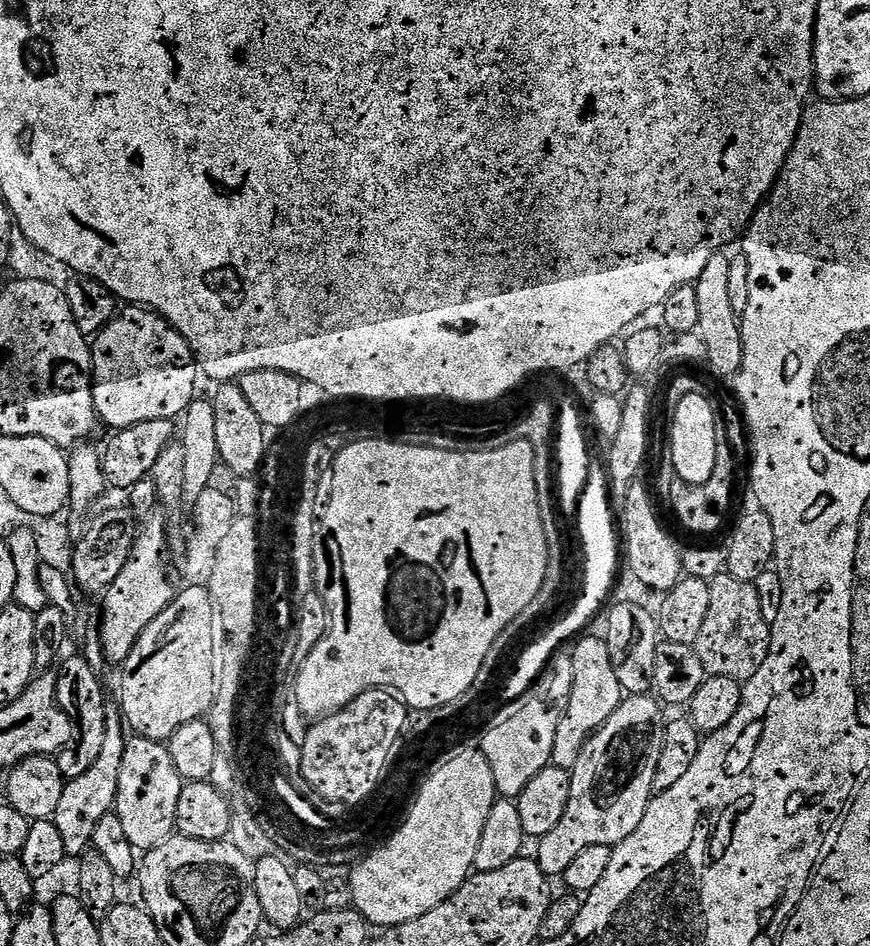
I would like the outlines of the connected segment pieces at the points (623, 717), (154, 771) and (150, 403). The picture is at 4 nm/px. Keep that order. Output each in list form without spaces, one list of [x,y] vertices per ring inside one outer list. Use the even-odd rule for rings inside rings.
[[[632,694],[621,699],[618,710],[614,710],[608,721],[584,743],[576,764],[570,769],[572,785],[564,817],[554,826],[554,830],[547,832],[539,841],[538,863],[545,873],[563,874],[570,862],[574,862],[574,858],[582,854],[582,850],[586,850],[586,846],[615,846],[638,828],[638,822],[644,817],[648,803],[654,795],[656,771],[664,745],[666,719],[664,720],[664,712],[659,703],[661,704],[661,701],[652,694]]]
[[[133,735],[122,754],[114,812],[122,822],[126,838],[136,850],[156,848],[177,831],[178,800],[186,781],[175,768],[167,743]]]
[[[148,306],[125,309],[91,341],[92,393],[99,421],[111,430],[140,422],[175,421],[205,395],[204,366],[188,337],[159,312]]]

